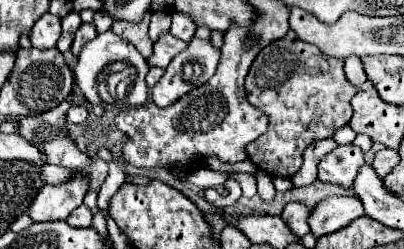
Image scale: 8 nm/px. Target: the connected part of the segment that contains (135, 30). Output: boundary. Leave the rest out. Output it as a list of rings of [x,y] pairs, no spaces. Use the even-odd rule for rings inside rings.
[[[146,16],[140,24],[130,24],[130,22],[114,22],[112,24],[112,32],[118,34],[120,38],[126,38],[128,42],[132,42],[136,46],[136,50],[148,60],[152,54],[152,40],[148,38],[148,22],[150,16]]]

